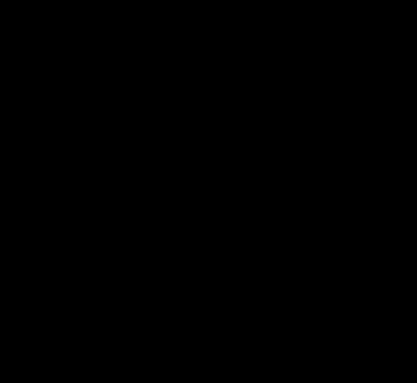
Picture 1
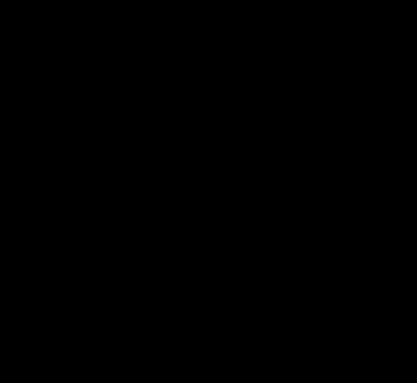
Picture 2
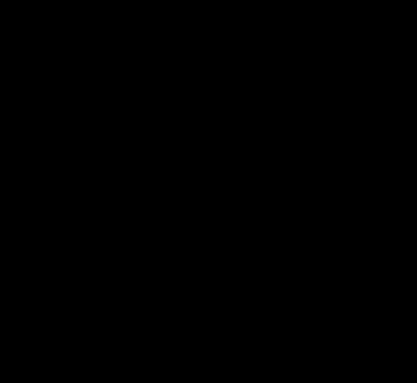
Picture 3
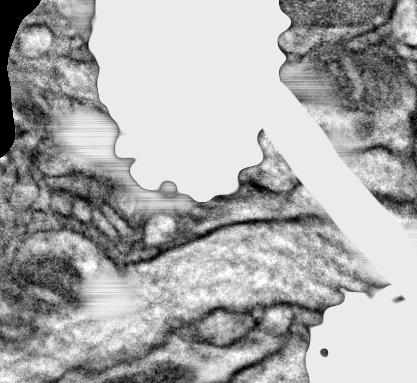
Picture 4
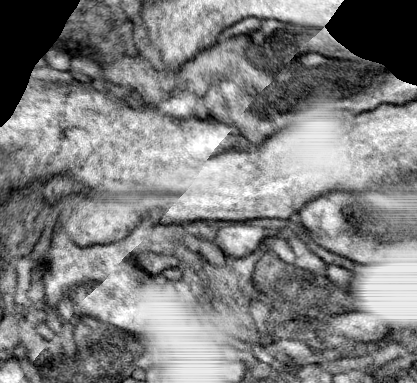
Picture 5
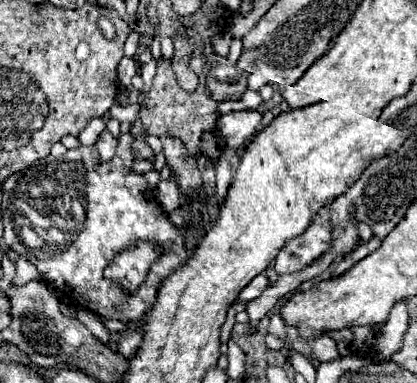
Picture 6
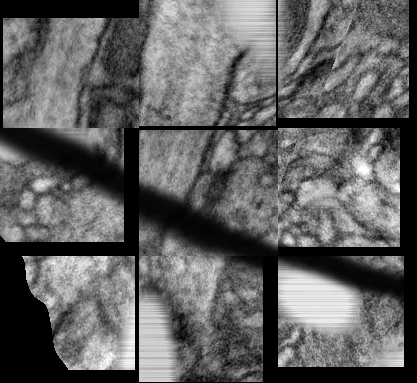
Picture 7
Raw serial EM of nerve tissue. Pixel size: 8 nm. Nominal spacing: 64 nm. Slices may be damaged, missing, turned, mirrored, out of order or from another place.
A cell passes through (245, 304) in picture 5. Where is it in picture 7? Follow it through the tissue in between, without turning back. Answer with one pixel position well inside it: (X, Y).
(236, 189)

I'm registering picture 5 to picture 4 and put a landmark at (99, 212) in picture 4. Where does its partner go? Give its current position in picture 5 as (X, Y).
(315, 272)

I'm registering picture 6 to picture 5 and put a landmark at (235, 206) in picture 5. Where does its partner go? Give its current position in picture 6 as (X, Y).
(261, 159)

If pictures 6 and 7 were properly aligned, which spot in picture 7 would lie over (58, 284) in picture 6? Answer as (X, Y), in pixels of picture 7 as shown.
(188, 323)

